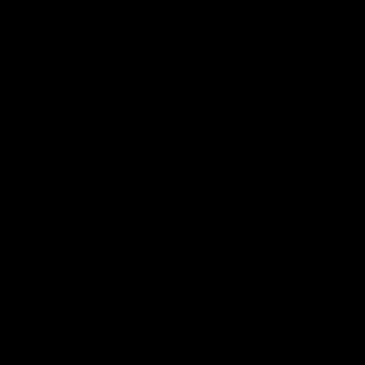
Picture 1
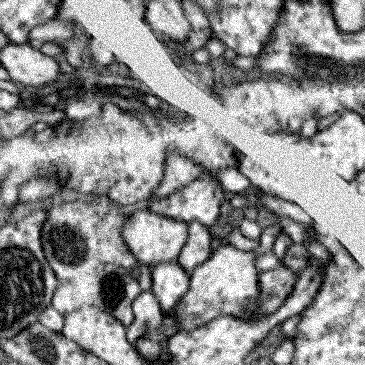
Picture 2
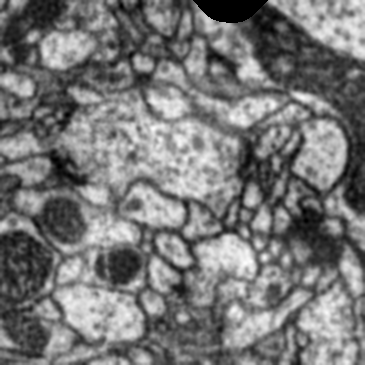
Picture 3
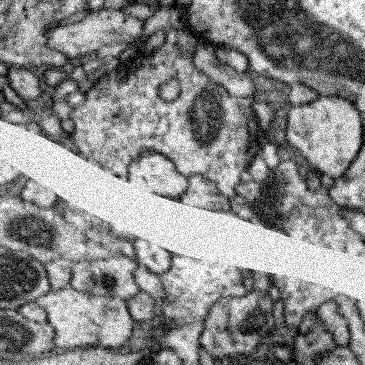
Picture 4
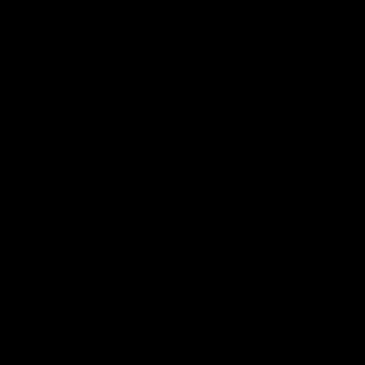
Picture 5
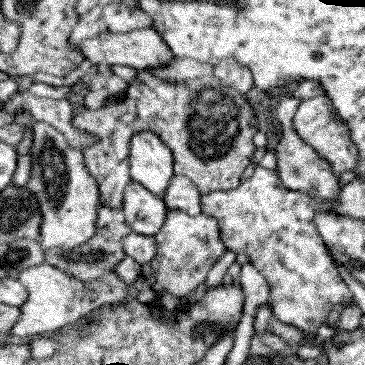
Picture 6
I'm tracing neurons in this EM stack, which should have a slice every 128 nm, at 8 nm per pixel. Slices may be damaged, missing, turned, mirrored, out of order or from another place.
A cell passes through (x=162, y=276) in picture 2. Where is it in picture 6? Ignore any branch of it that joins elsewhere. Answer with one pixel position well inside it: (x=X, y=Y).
(x=147, y=214)

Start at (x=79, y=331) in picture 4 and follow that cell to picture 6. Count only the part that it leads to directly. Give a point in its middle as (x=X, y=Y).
(x=57, y=301)

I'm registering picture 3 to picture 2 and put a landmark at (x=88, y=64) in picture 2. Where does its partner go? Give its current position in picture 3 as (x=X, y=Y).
(x=109, y=49)

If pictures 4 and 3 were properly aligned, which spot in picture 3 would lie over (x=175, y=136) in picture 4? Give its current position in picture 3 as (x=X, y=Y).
(x=171, y=146)

